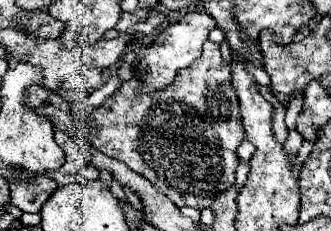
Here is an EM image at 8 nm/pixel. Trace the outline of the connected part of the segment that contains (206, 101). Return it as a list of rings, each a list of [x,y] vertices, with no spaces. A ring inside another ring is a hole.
[[[206,41],[204,53],[190,67],[180,69],[174,83],[166,89],[150,91],[140,81],[126,81],[116,95],[106,99],[94,111],[96,139],[90,141],[100,153],[126,163],[132,171],[152,181],[176,205],[190,205],[194,209],[210,207],[214,195],[234,185],[238,167],[238,145],[242,143],[242,123],[238,97],[230,79],[230,65],[220,55],[220,45]]]

